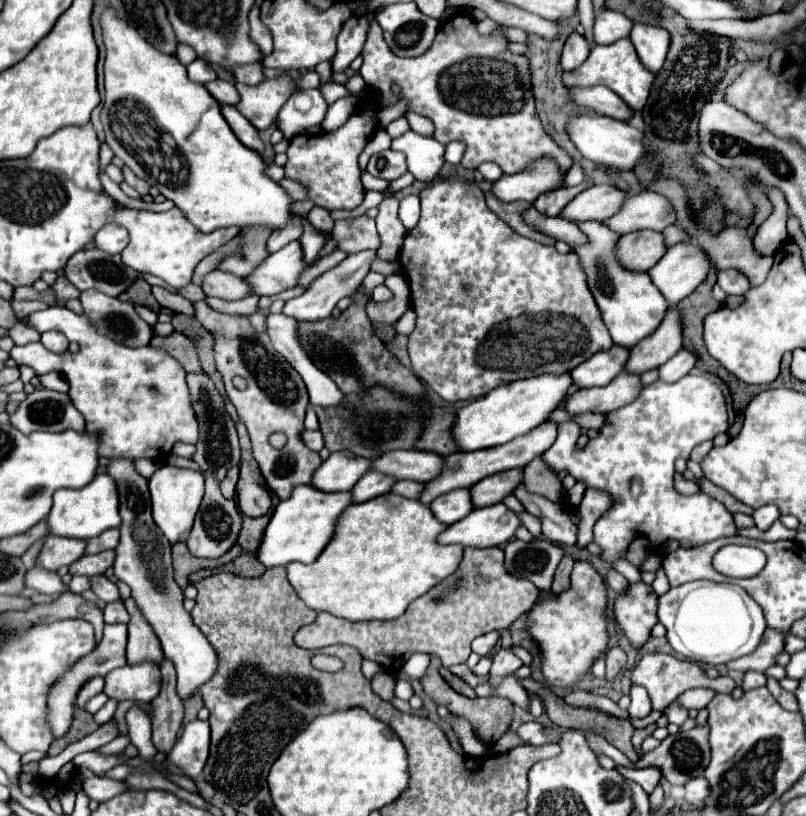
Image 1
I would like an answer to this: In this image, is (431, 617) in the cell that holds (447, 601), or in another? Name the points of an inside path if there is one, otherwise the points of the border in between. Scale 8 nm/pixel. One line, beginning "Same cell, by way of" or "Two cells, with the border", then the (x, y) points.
Same cell, by way of (440, 610)

